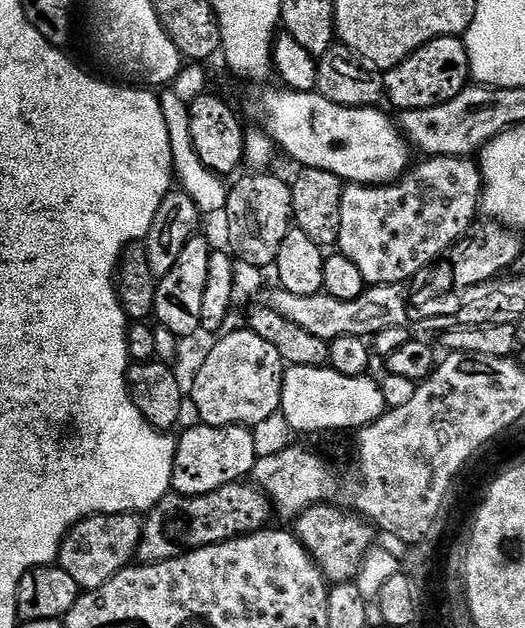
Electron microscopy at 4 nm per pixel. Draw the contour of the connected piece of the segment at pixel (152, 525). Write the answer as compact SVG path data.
M235 483L200 497L167 495L156 503L142 521L137 560L144 565L159 565L204 547L234 541L250 533L261 533L272 518L272 506L253 484Z

